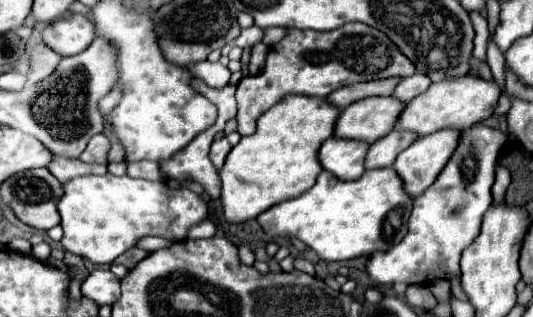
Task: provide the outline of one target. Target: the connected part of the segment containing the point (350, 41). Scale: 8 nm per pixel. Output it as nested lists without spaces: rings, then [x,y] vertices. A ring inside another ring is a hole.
[[[350,22],[330,32],[316,30],[288,30],[288,34],[270,48],[266,68],[258,76],[242,78],[236,90],[238,114],[236,132],[240,136],[256,132],[256,120],[270,110],[278,100],[288,94],[304,94],[304,96],[328,96],[336,88],[382,80],[390,76],[412,76],[416,66],[398,50],[398,46],[380,30],[362,24]]]

